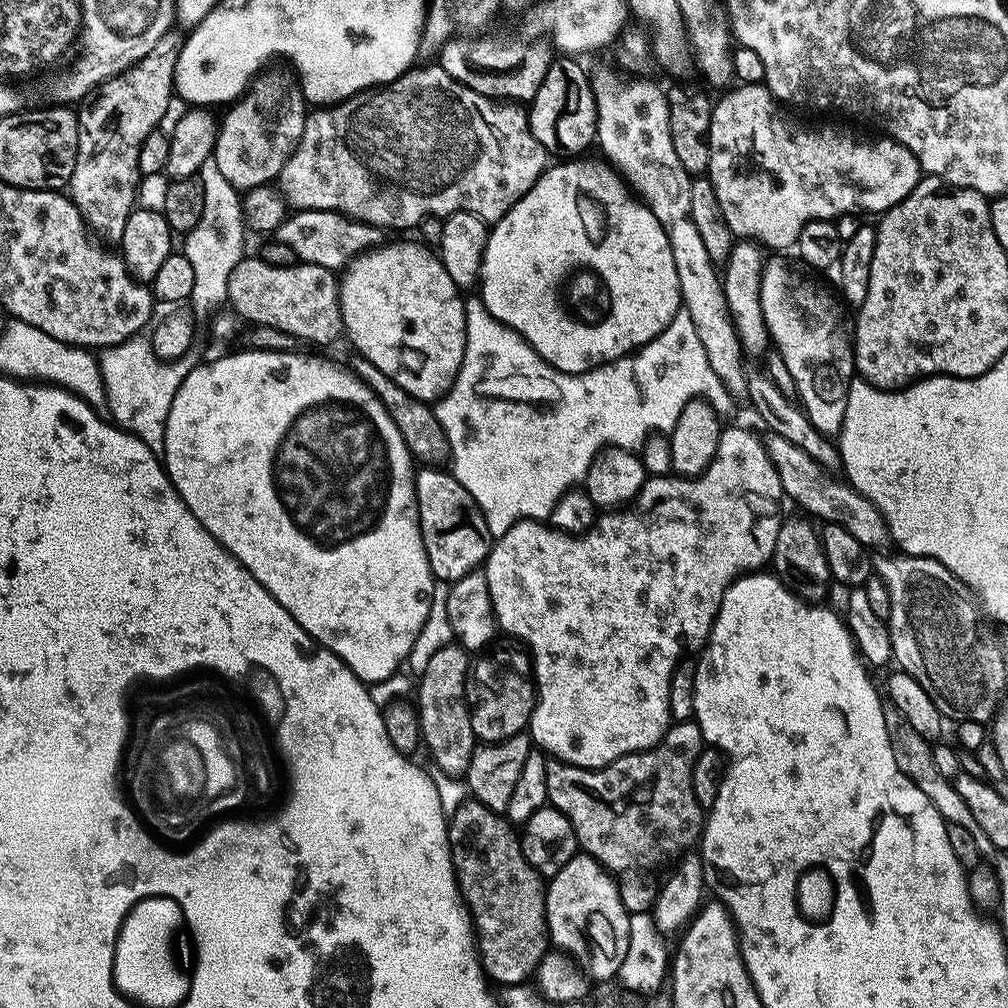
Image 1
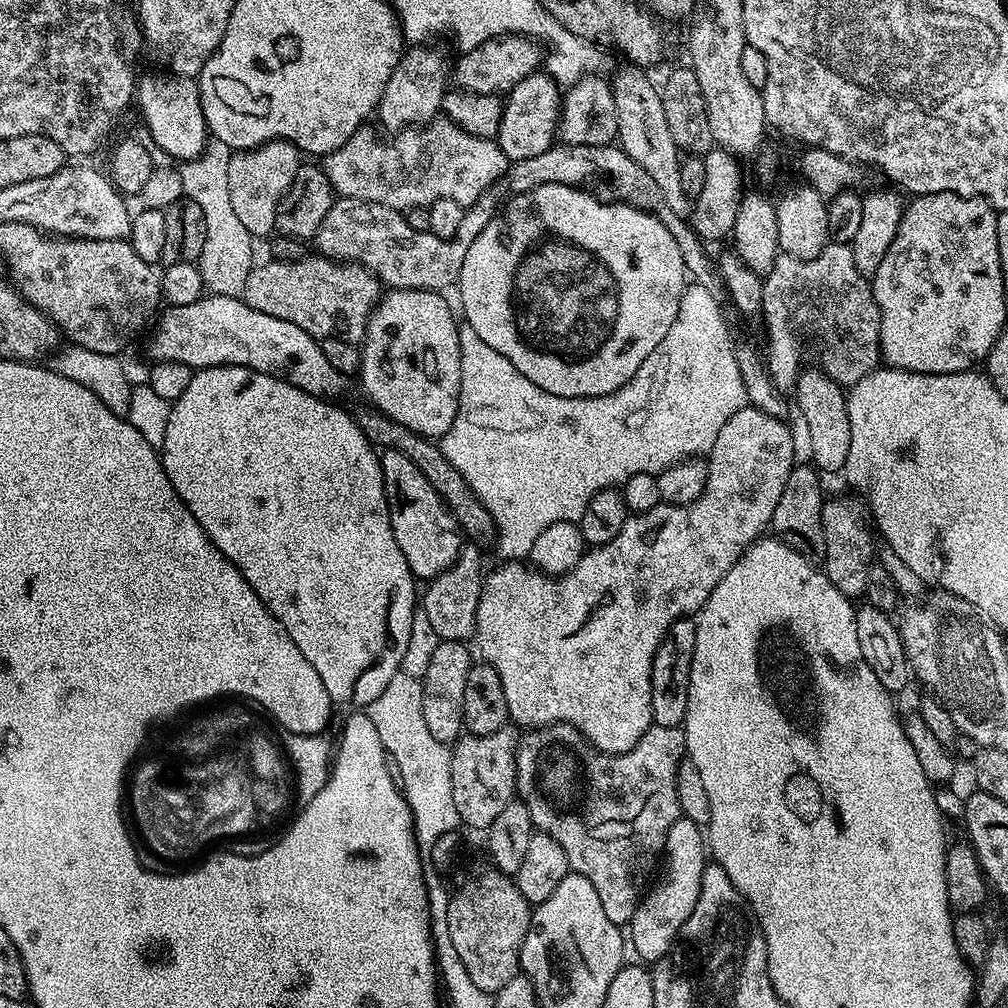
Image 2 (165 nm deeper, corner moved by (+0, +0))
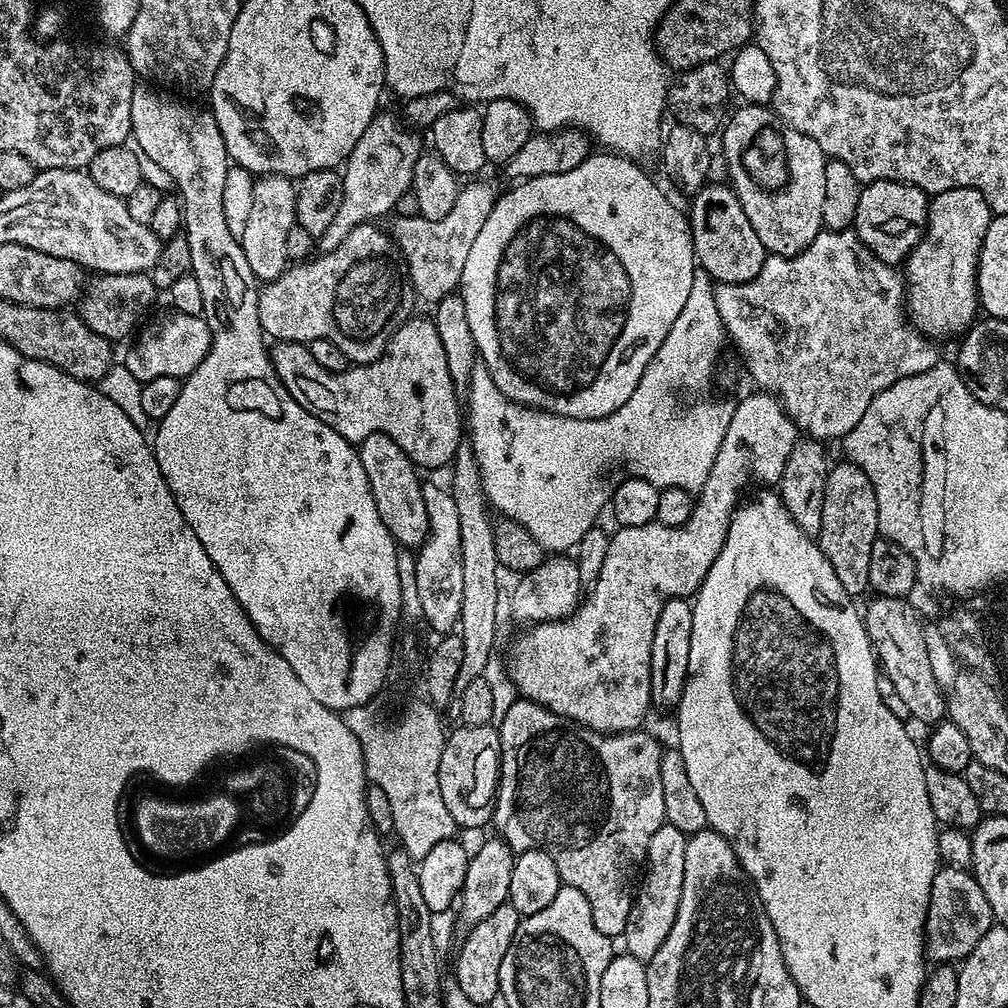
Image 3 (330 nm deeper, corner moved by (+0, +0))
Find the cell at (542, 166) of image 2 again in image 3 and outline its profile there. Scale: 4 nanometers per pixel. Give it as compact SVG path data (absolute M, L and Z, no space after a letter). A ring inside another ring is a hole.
M472 180L470 184L465 183L458 194L458 200L455 202L454 207L450 214L440 219L426 219L424 216L419 214L411 214L412 216L400 216L398 217L392 224L392 228L390 227L390 234L393 240L393 243L400 249L401 255L406 267L406 274L412 289L412 286L415 292L424 300L430 302L430 304L437 304L439 301L444 299L444 297L448 295L453 295L457 288L461 285L460 280L462 274L465 272L465 266L467 261L467 255L470 254L470 249L474 246L474 241L478 238L478 233L482 230L482 225L486 222L486 218L490 216L491 210L493 210L493 206L496 204L498 199L498 192L495 192L493 186L488 182L474 182L478 180Z

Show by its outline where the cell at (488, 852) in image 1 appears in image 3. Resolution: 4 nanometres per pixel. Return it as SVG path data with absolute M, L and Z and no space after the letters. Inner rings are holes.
M500 904L498 910L494 910L494 914L490 914L488 918L482 918L475 926L463 933L464 941L461 942L460 953L456 956L454 982L460 987L462 994L466 994L466 998L470 998L470 1002L474 1002L477 1006L484 1006L500 996L502 958L506 958L506 950L510 950L510 942L514 942L514 934L518 930L521 919L520 913L514 910L512 904Z

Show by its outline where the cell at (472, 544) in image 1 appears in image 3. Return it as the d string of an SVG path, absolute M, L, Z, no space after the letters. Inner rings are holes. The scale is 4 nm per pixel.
M384 431L370 434L368 438L358 444L358 451L362 458L362 466L368 475L370 490L374 494L374 506L378 506L378 514L386 526L386 530L401 548L416 550L426 539L426 517L424 515L424 498L422 479L416 473L413 457L407 456L398 446L394 438L390 438Z

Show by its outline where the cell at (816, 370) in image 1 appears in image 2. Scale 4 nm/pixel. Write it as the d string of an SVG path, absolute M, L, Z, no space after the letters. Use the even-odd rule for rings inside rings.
M823 370L816 372L801 371L796 377L794 393L806 426L809 459L821 472L843 471L850 450L850 422L847 397L843 387L830 379Z

